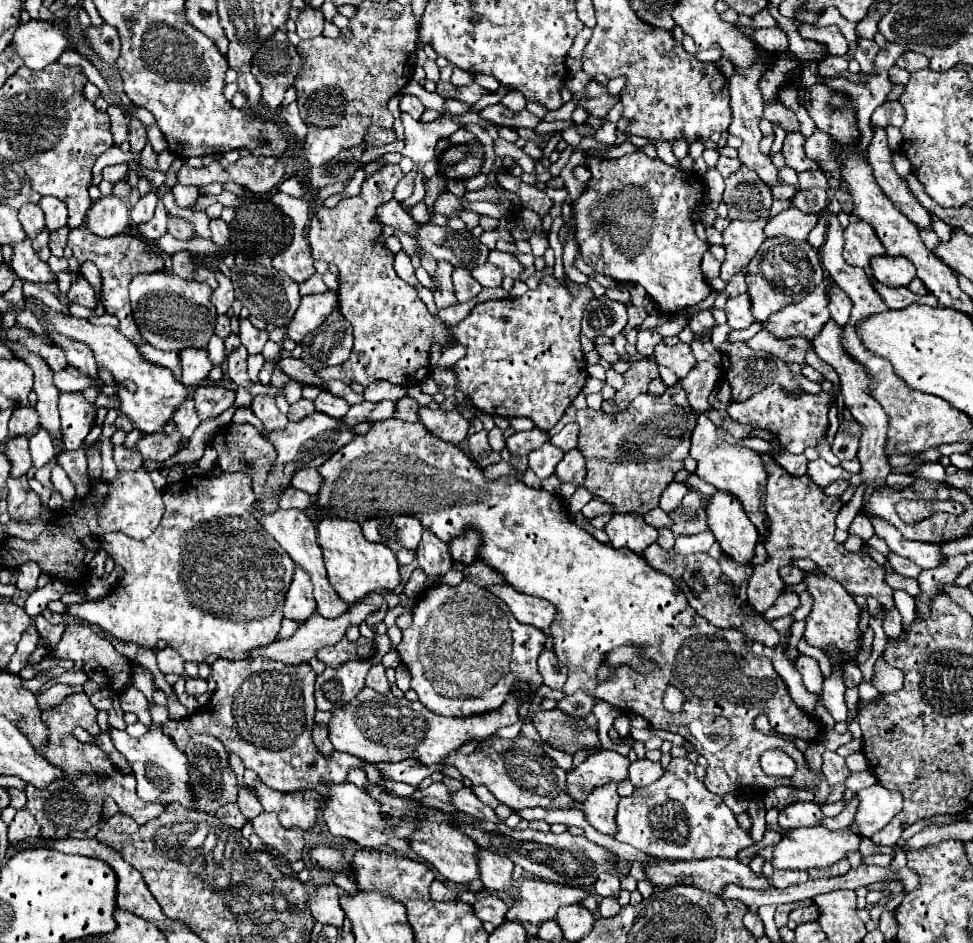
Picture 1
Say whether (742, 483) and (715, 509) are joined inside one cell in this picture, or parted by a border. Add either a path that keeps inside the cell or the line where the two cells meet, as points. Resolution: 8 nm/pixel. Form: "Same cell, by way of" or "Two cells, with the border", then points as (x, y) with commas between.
Two cells, with the border (717, 490), (730, 492), (730, 494), (740, 499), (748, 518), (757, 526), (762, 538)

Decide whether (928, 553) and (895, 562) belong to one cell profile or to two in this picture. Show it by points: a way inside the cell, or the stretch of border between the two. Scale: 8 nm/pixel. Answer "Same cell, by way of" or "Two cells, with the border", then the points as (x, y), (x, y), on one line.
Two cells, with the border (892, 553), (907, 558), (908, 560), (911, 560), (913, 563), (916, 563), (918, 566), (921, 566), (923, 569)

